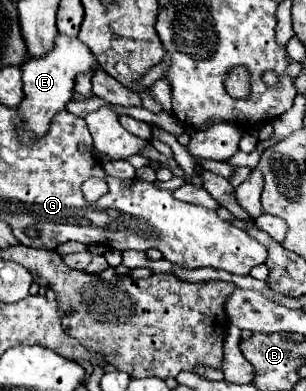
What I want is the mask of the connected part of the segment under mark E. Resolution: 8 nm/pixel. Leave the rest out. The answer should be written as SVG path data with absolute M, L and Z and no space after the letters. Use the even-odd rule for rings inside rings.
M58 34L56 42L52 46L52 50L48 50L42 56L34 56L32 60L28 60L20 70L22 70L22 82L24 82L24 100L20 102L18 110L20 110L20 118L24 122L22 128L22 142L34 142L40 134L46 134L48 124L52 120L52 116L64 106L68 100L72 100L74 94L74 78L80 72L90 72L98 66L96 56L92 54L92 50L82 44L78 38L66 36L66 34Z

